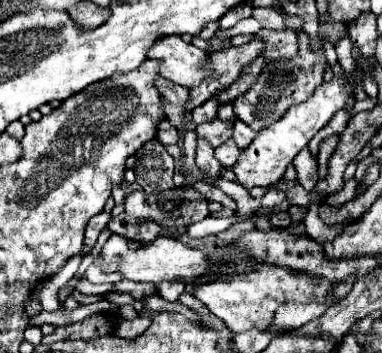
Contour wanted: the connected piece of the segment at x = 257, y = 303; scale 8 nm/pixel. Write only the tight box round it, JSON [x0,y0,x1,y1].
[189,264,335,332]

